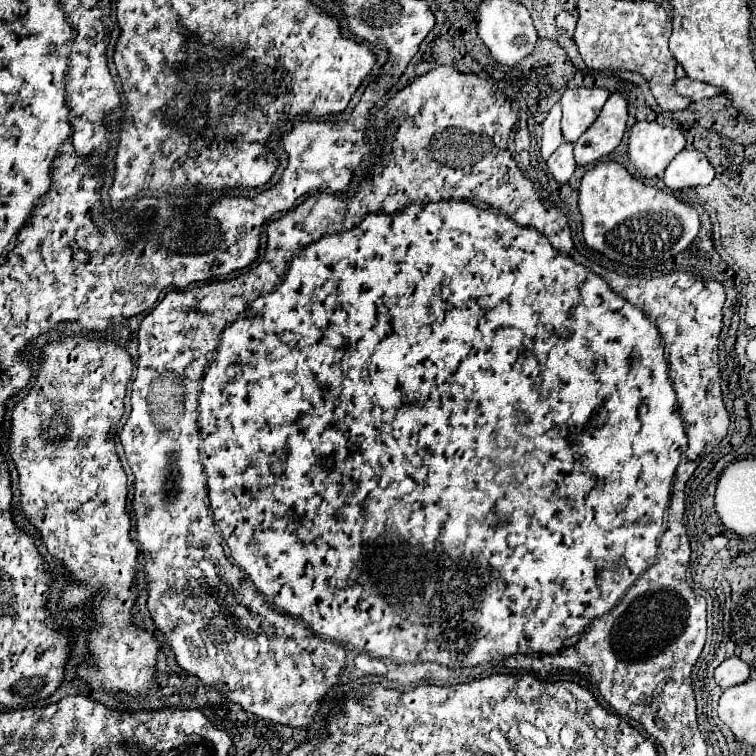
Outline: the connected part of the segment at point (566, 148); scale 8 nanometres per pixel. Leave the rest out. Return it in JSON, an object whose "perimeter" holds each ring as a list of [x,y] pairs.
{"perimeter":[[[563,143],[559,145],[559,149],[547,159],[547,167],[553,175],[553,179],[559,185],[565,185],[569,181],[569,177],[575,171],[575,161],[573,161],[573,145],[571,143]]]}

